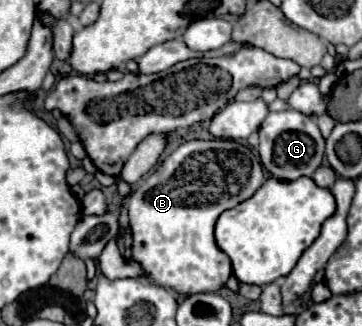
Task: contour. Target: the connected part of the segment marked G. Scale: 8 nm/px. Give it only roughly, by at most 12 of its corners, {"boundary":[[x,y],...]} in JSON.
{"boundary":[[297,110],[269,112],[259,158],[279,180],[313,176],[325,138]]}

